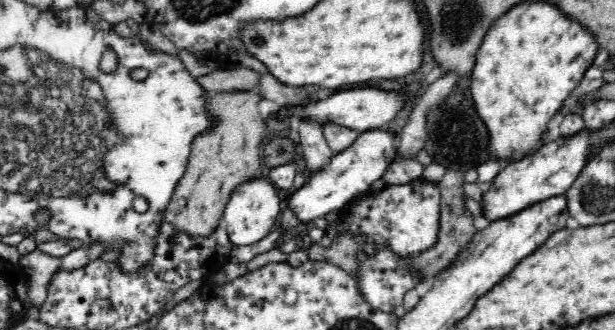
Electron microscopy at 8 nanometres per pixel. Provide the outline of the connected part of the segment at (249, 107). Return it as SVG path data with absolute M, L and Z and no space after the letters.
M215 91L207 92L206 95L204 112L210 117L212 124L192 139L186 172L177 184L167 207L162 211L165 222L172 223L191 236L209 236L221 223L222 211L235 187L260 176L262 161L259 158L259 147L267 132L267 120L259 110L264 98L257 91Z

